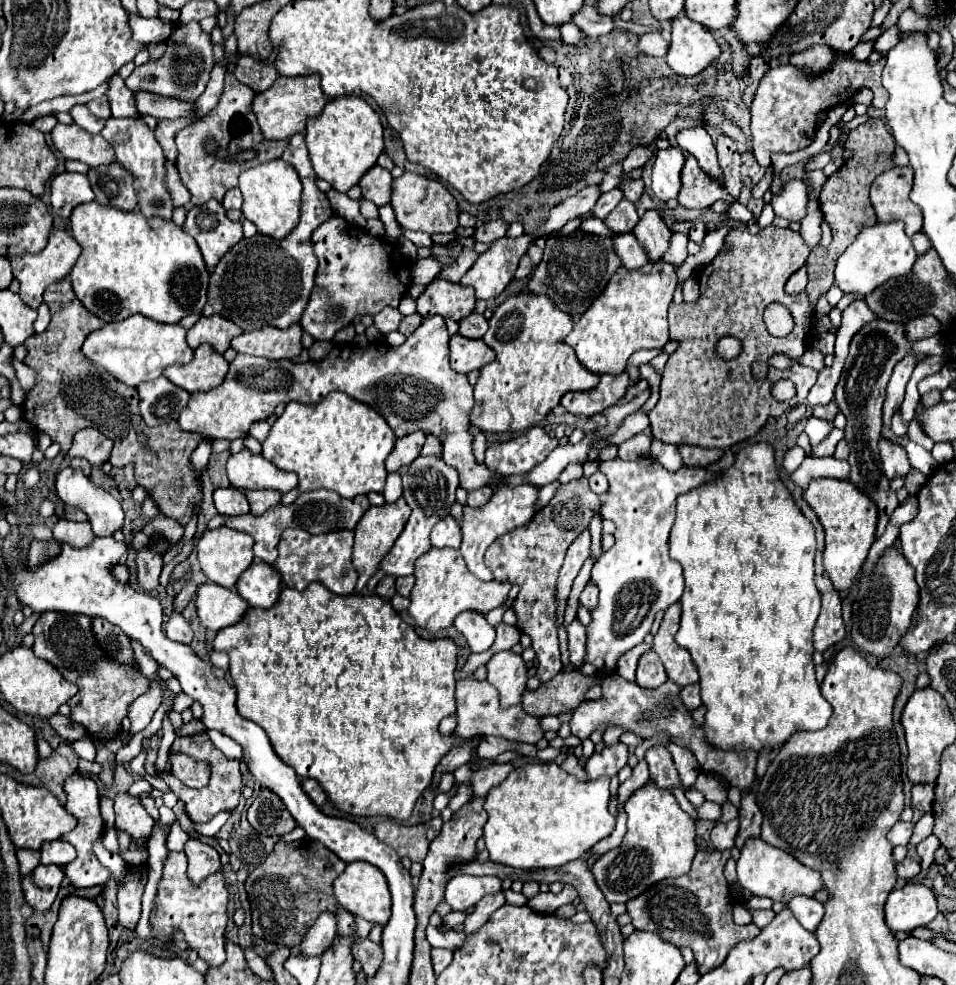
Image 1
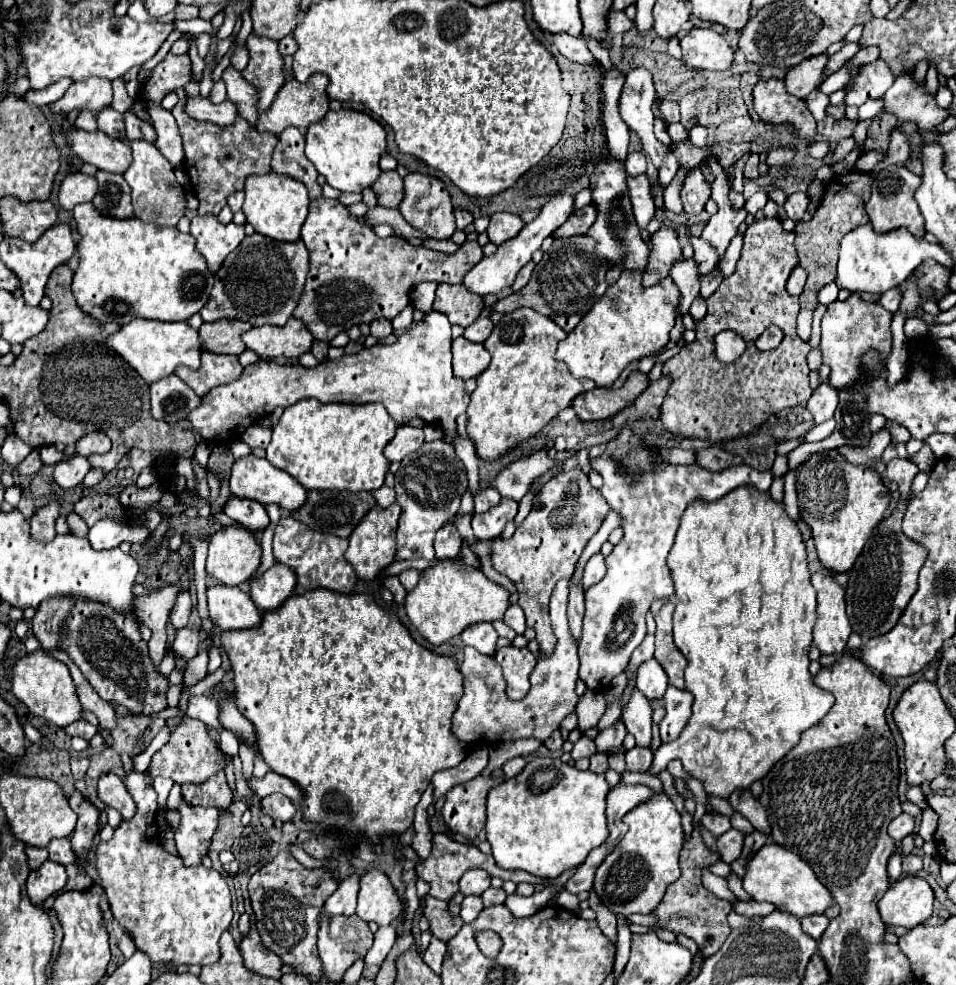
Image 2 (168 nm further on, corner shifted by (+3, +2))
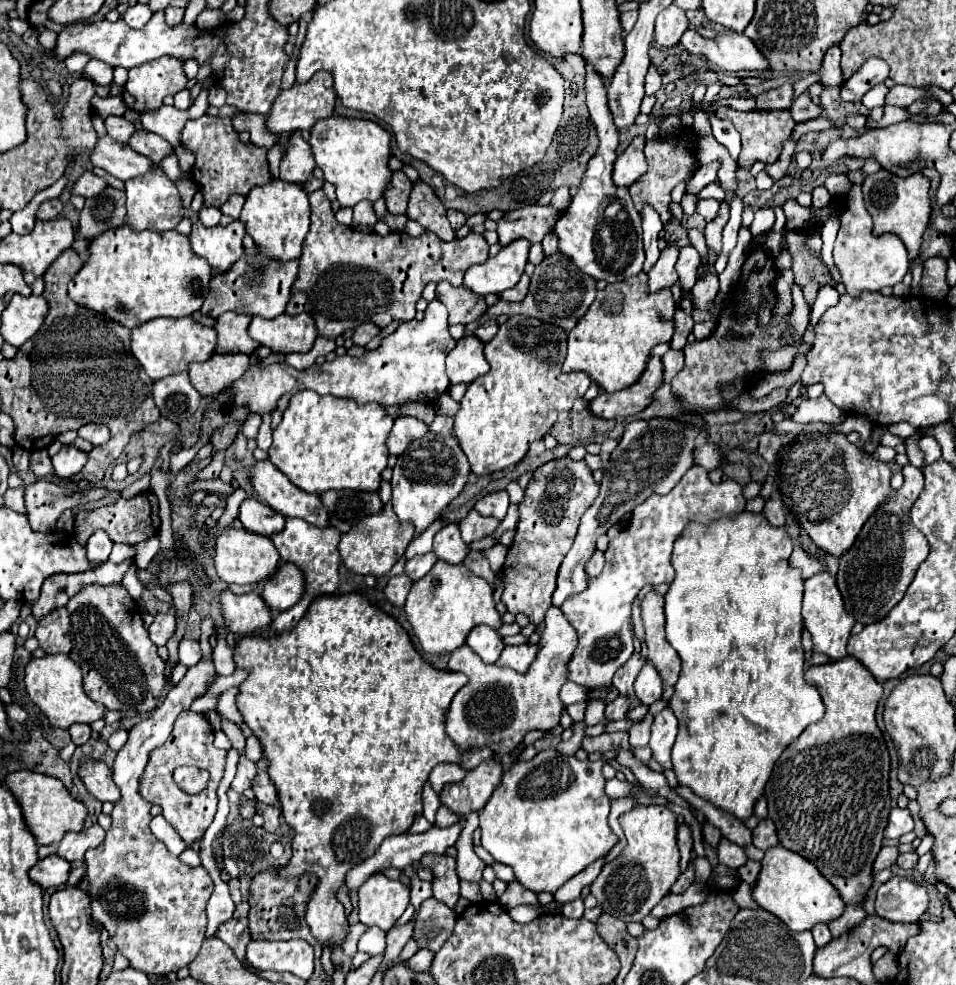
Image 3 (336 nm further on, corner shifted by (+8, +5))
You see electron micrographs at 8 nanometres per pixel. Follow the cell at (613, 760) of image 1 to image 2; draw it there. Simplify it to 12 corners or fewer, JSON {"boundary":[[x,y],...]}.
{"boundary":[[623,721],[601,731],[595,739],[599,753],[621,747],[625,737]]}

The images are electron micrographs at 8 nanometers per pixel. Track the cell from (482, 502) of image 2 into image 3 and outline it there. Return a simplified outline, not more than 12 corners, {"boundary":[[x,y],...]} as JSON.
{"boundary":[[506,492],[488,494],[474,508],[482,516],[504,520]]}

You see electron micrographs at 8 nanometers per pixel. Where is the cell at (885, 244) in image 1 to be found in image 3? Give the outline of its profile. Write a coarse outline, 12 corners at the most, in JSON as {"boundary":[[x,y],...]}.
{"boundary":[[862,188],[846,196],[834,264],[850,296],[902,282],[904,244],[874,236]]}

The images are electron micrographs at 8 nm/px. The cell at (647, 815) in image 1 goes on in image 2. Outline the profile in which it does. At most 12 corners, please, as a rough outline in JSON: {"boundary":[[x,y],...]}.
{"boundary":[[665,793],[633,807],[595,871],[621,915],[651,913],[679,877],[681,815]]}

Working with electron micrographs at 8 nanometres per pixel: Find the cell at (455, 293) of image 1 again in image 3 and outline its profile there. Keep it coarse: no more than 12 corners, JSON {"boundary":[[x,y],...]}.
{"boundary":[[440,282],[436,298],[448,308],[450,324],[470,324],[486,302],[466,286]]}

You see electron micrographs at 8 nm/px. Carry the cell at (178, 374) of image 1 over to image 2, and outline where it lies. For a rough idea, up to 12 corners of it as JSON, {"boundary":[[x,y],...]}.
{"boundary":[[203,351],[201,367],[175,375],[199,397],[231,383],[243,367],[237,355]]}

